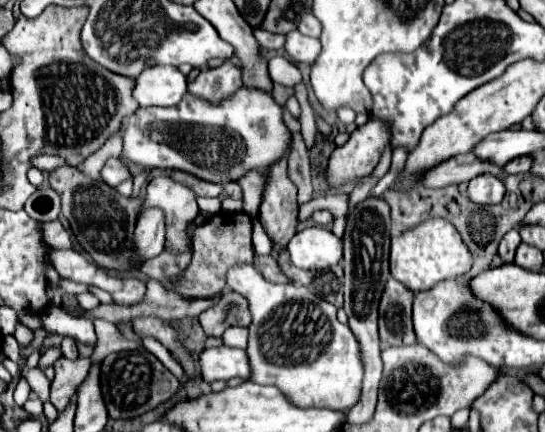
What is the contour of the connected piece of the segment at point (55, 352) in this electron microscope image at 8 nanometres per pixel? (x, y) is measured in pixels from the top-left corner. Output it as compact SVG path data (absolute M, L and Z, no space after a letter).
M51 347L46 349L39 359L38 368L42 369L49 365L53 365L61 356L62 353L60 348Z

